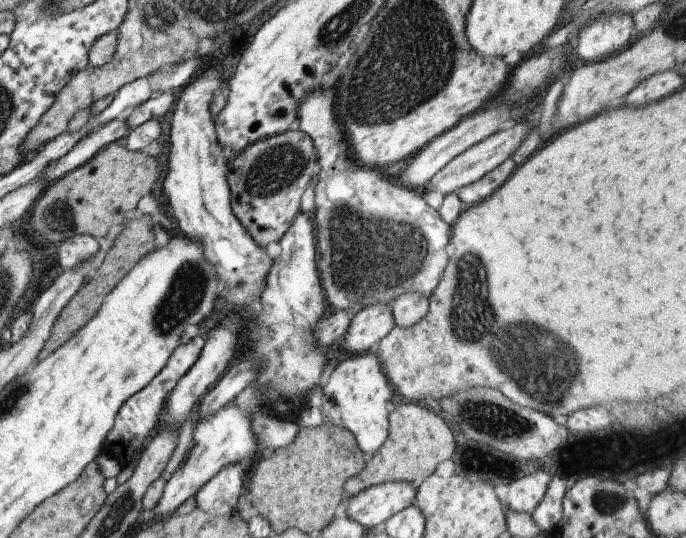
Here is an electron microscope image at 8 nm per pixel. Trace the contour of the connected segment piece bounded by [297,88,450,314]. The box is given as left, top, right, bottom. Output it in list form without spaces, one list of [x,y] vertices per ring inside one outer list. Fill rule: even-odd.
[[[334,89],[309,92],[297,108],[299,130],[311,138],[319,163],[313,190],[312,223],[317,226],[316,248],[319,249],[320,259],[316,272],[325,301],[336,310],[349,310],[353,314],[375,301],[391,304],[396,297],[407,292],[429,297],[447,266],[449,256],[445,244],[450,242],[450,227],[441,220],[435,209],[425,203],[420,191],[407,190],[391,179],[381,178],[382,170],[355,164],[344,140],[342,127],[335,117]]]

